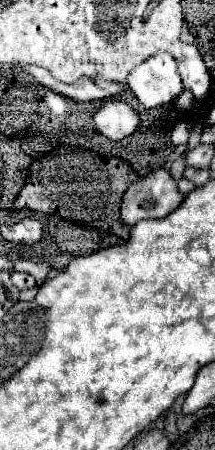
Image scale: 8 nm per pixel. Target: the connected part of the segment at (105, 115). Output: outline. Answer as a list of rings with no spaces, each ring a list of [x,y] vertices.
[[[125,102],[106,103],[94,116],[93,122],[99,134],[113,141],[123,140],[133,134],[140,123],[139,114]]]

